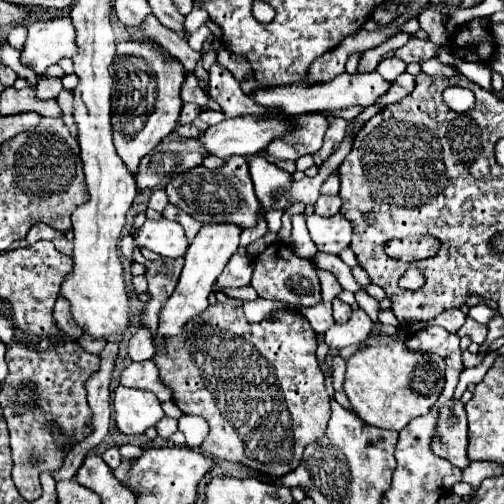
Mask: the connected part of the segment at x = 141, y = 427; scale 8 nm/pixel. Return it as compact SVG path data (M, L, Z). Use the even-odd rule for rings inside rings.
M124 386L114 390L114 412L118 430L130 436L142 436L164 416L158 398L154 398L152 392Z

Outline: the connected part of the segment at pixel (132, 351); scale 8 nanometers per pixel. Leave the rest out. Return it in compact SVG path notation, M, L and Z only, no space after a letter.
M140 326L138 332L130 338L130 346L128 346L128 356L132 360L146 360L152 358L154 354L154 342L152 342L152 332L148 326Z

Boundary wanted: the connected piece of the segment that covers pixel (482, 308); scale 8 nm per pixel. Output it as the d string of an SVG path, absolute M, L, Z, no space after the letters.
M485 304L470 307L468 316L482 324L488 324L493 318L495 311Z

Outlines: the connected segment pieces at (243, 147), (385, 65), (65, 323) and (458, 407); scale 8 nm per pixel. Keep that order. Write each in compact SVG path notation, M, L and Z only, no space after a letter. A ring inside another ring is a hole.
M240 116L224 120L218 126L210 126L196 140L206 146L208 154L226 160L232 154L250 156L262 152L270 140L284 136L286 130L290 130L286 120Z
M394 56L384 58L384 60L378 64L378 68L376 68L376 72L378 72L384 80L388 80L388 82L394 82L404 70L406 70L406 64L404 64L402 60L394 58Z
M58 298L56 300L56 306L54 306L54 320L58 324L58 330L66 332L72 340L78 340L82 336L82 330L74 324L72 316L70 316L70 304L64 300L64 298Z
M450 400L440 408L438 430L432 440L432 450L440 458L450 460L458 468L466 468L470 460L466 458L468 446L468 426L466 426L466 412L462 402Z

